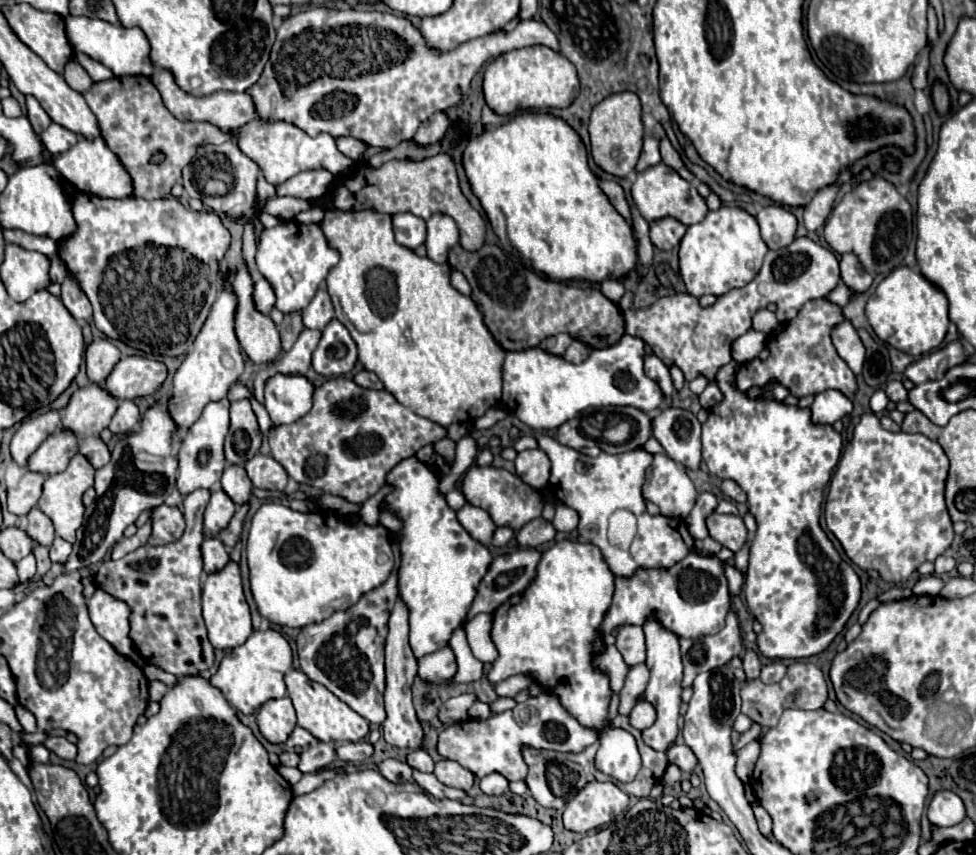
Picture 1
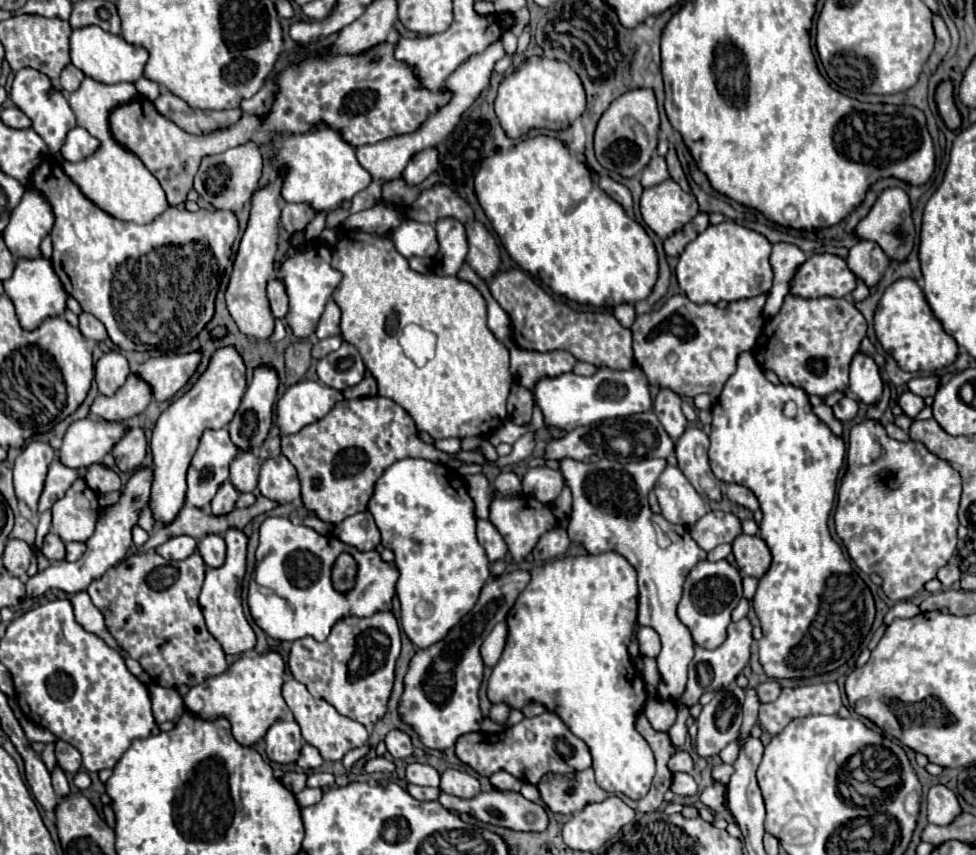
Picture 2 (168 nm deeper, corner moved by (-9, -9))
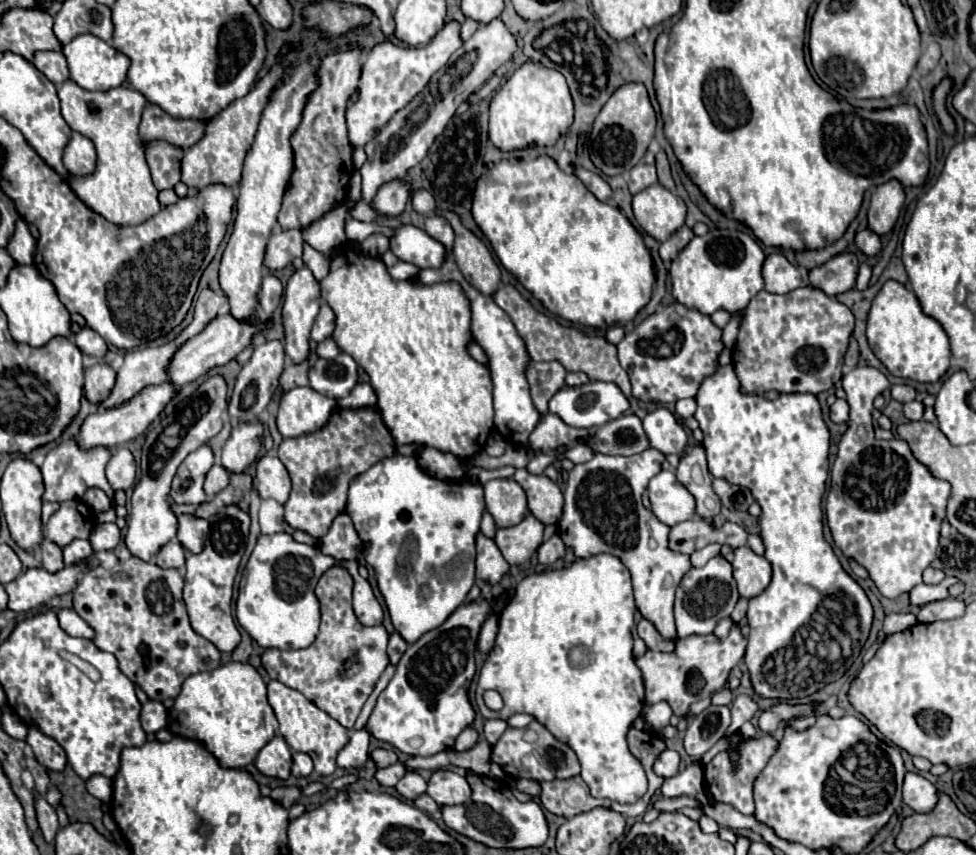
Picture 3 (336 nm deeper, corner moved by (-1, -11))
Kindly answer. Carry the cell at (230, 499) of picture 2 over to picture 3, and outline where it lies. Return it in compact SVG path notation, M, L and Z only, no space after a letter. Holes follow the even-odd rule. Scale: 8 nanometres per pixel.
M216 463L208 471L208 477L206 477L206 483L204 483L204 491L206 491L208 497L214 497L214 495L218 495L218 491L226 489L226 483L230 483L230 475L222 465Z

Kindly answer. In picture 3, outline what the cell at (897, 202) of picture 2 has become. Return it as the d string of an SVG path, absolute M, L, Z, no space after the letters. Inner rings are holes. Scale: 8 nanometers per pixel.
M888 181L880 185L870 199L870 209L868 209L868 229L874 231L876 235L886 235L892 231L900 209L904 205L904 189L898 181Z

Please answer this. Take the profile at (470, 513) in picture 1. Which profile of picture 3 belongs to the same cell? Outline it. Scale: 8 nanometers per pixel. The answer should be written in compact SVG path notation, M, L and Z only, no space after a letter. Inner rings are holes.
M478 533L476 535L476 549L478 549L478 557L476 557L476 577L482 579L482 581L498 583L502 579L502 575L508 571L508 563L502 557L500 549L484 533Z

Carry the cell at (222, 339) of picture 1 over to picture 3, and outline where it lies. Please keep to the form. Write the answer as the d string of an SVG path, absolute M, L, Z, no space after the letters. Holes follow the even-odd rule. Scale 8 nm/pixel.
M212 375L190 397L182 399L174 407L176 413L166 415L146 435L146 441L142 447L142 459L140 459L142 477L136 483L132 493L132 509L130 509L128 529L126 529L126 545L132 551L132 555L144 561L152 561L152 555L156 555L164 543L176 537L178 519L170 509L170 483L174 479L178 465L184 461L184 457L196 451L200 445L208 443L222 429L226 399L228 399L226 379L222 375Z

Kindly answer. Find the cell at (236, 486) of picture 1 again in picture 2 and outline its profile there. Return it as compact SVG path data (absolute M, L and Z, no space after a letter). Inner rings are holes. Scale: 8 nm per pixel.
M244 449L230 463L230 481L238 491L254 491L258 485L260 461L252 449Z

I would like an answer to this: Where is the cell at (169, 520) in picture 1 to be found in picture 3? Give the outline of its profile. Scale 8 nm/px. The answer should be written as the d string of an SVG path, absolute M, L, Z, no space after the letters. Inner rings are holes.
M170 541L166 543L158 555L156 555L156 565L160 567L176 567L176 569L184 569L186 565L186 555L184 555L184 547L178 541Z

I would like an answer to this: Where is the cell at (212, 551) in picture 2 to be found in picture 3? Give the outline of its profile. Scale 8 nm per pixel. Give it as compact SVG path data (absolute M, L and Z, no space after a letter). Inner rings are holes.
M180 515L178 517L178 541L190 553L202 551L202 543L206 541L206 531L208 531L206 519L198 519L194 515Z

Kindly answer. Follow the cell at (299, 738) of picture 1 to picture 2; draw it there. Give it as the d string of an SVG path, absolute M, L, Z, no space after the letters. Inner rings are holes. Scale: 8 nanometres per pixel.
M304 745L302 747L302 753L300 753L300 759L296 761L298 763L298 767L302 767L302 769L318 769L322 763L324 763L324 759L322 759L322 755L318 753L318 749L314 749L312 745Z

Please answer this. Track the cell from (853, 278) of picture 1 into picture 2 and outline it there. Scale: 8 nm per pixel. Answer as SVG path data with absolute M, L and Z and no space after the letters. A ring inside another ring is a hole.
M858 241L848 253L848 265L854 269L854 275L864 281L868 287L876 285L888 267L888 257L874 241Z

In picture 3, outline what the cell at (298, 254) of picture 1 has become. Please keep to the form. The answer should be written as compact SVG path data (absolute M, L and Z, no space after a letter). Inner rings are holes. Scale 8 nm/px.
M304 265L302 269L296 269L288 279L286 293L284 293L284 307L282 307L282 325L284 325L284 337L286 337L284 347L294 363L300 363L308 357L310 329L318 315L318 309L320 309L320 283L316 281L314 273Z

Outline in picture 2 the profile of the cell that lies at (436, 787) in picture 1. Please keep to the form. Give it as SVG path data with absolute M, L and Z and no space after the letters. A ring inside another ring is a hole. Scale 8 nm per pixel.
M492 789L490 793L480 793L472 799L460 799L448 793L440 795L440 803L448 809L448 811L456 811L456 813L466 813L482 823L490 823L490 825L500 825L506 829L514 829L514 831L532 831L532 833L540 833L546 831L548 827L548 813L542 805L536 805L528 799L524 799L520 793L514 791L498 791Z

